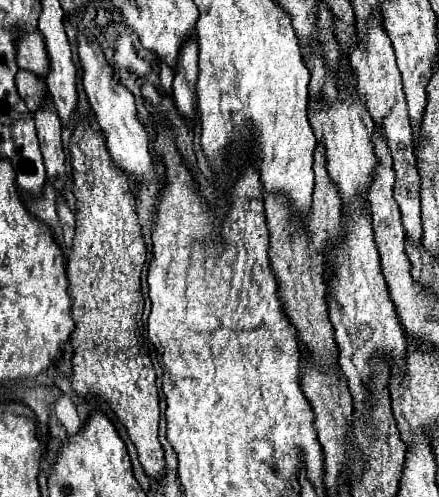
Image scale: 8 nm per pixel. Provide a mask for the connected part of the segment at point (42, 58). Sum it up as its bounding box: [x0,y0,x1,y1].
[17,32,49,78]

